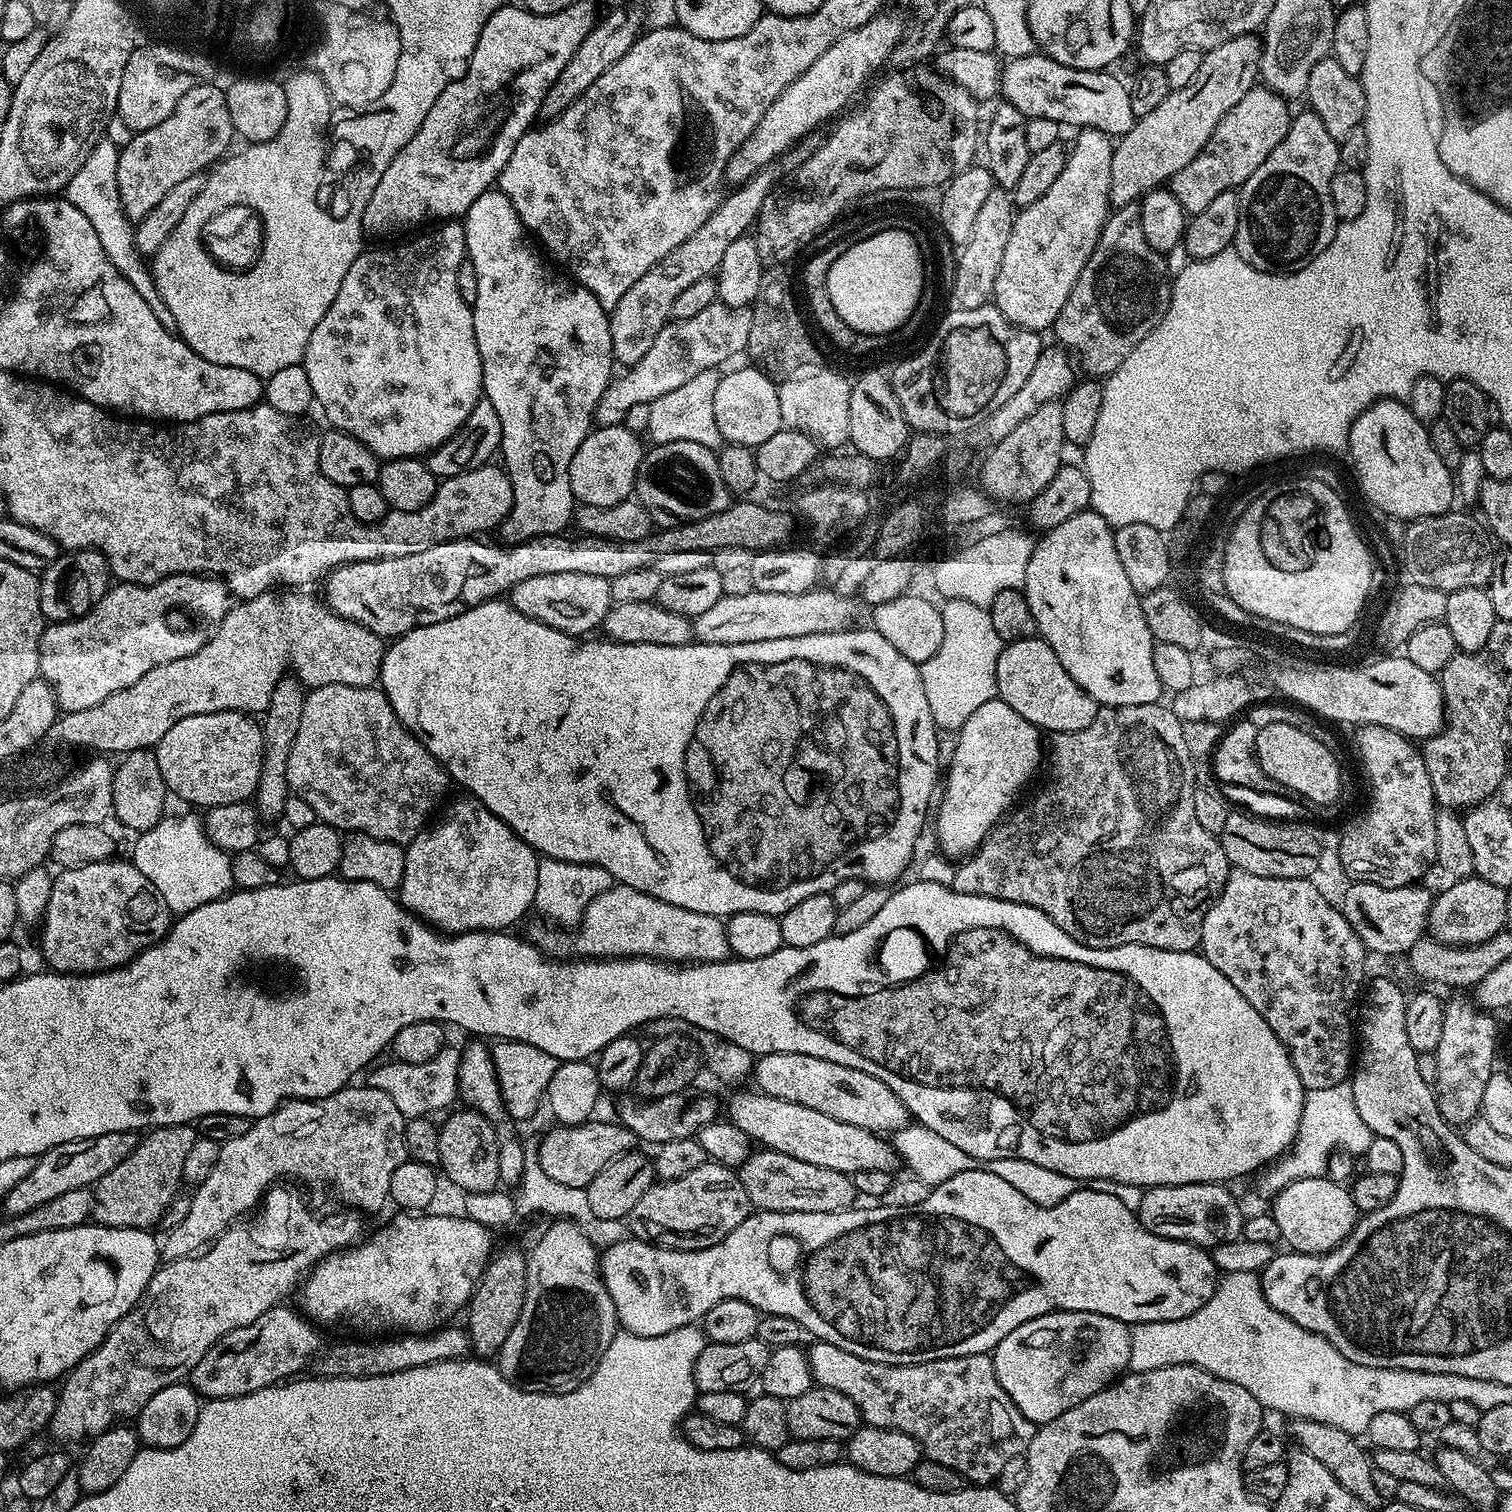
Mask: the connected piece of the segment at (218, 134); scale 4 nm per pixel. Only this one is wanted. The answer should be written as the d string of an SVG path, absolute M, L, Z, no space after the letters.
M201 82L191 87L169 118L150 130L135 133L132 140L121 147L117 184L121 206L129 221L139 222L179 182L201 175L229 151L235 132L226 109L225 89L215 84Z

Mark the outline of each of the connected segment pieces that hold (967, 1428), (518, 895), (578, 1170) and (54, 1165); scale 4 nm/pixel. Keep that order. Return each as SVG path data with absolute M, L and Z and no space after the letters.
M816 1340L807 1345L808 1361L813 1381L821 1388L838 1390L846 1394L854 1406L858 1406L860 1419L867 1427L898 1430L910 1434L920 1443L921 1453L934 1462L942 1462L954 1470L962 1479L972 1486L988 1486L1003 1474L1011 1460L1025 1455L1034 1438L1037 1425L1025 1418L1022 1410L1014 1406L1010 1394L1002 1390L998 1374L994 1374L994 1362L988 1354L970 1354L931 1360L921 1364L883 1364L858 1358L842 1346L834 1346L825 1340Z
M463 798L464 800L456 800L444 813L439 813L440 821L436 825L425 827L423 832L419 832L410 843L404 848L404 857L406 858L406 870L402 874L402 882L398 889L399 903L403 904L407 912L412 912L415 916L419 916L425 924L439 930L444 934L455 934L457 932L503 932L511 929L511 924L516 924L529 911L533 911L536 903L536 891L538 890L538 866L540 860L538 853L531 848L526 842L522 842L522 838L518 838L518 834L514 834L514 830L510 830L510 826L506 826L506 822L502 822L502 818L498 818L490 810L486 810L486 806L482 806L482 802L475 798Z
M596 1118L586 1124L552 1126L545 1134L544 1141L538 1144L538 1151L542 1170L546 1170L546 1178L562 1182L562 1186L587 1189L588 1184L604 1167L622 1154L633 1151L637 1144L636 1136L625 1124L607 1124Z
M111 1132L110 1134L98 1134L98 1138L86 1138L66 1142L62 1146L54 1146L49 1152L43 1152L37 1159L34 1170L14 1186L2 1197L5 1213L8 1216L26 1214L28 1210L34 1210L34 1206L42 1206L50 1202L50 1198L58 1198L58 1194L66 1194L66 1190L78 1190L79 1188L92 1188L122 1158L126 1158L136 1148L138 1136L135 1132Z

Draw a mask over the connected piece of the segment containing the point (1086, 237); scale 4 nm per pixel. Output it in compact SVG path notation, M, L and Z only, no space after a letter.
M1093 128L1079 129L1075 135L1076 145L1067 153L1062 174L1050 182L1050 190L1046 190L1038 202L1017 211L1010 242L1006 242L1006 254L1002 254L1002 266L992 291L994 307L1018 328L1045 330L1055 325L1062 306L1066 306L1066 298L1070 298L1070 290L1074 290L1078 282L1078 274L1082 274L1086 262L1094 255L1094 246L1110 215L1113 137Z

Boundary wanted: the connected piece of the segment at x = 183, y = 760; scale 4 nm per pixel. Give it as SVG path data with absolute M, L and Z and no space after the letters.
M215 712L174 722L154 749L167 791L202 810L245 803L255 797L264 743L261 725L252 720L251 715L242 712Z

